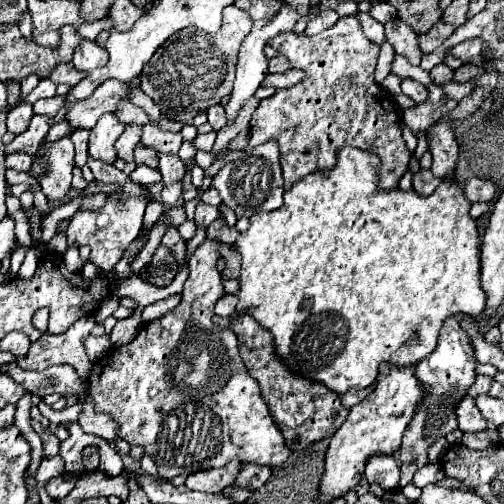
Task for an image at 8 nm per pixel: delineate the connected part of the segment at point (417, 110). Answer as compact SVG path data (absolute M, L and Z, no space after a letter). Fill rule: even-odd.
M426 85L428 89L428 99L420 105L416 105L414 109L406 109L402 111L402 121L412 129L412 133L416 131L428 131L428 127L438 121L440 117L446 117L454 107L456 101L448 99L442 91L442 87L438 85ZM442 99L446 99L446 103L442 103Z

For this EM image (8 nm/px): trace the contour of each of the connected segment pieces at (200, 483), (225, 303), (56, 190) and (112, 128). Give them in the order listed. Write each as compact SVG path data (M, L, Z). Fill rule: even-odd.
M230 461L228 465L224 465L220 469L206 469L206 471L192 473L186 479L186 487L194 489L194 491L208 491L208 493L224 491L226 487L234 485L234 481L240 473L240 465L242 465L242 461Z
M224 295L224 297L216 303L216 315L220 315L220 317L230 317L230 315L234 315L234 313L236 313L236 303L238 303L236 295Z
M68 137L56 141L54 145L48 145L48 151L44 151L48 159L48 175L40 177L42 193L48 197L50 203L60 205L68 199L70 183L72 183L72 169L74 169L74 145Z
M104 113L90 131L90 157L112 163L116 159L114 143L124 131L124 123L114 113Z

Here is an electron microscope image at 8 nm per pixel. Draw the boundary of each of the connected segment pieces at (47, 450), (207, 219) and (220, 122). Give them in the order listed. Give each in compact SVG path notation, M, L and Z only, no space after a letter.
M38 427L38 433L40 433L42 441L44 441L44 455L46 455L46 457L58 455L58 451L60 451L60 441L58 441L58 437L56 437L50 429L40 429L40 427Z
M198 201L198 207L196 207L196 223L200 223L200 225L204 225L204 227L208 227L214 219L218 219L218 207L212 207L212 205L206 205L206 203L202 203L202 201Z
M212 105L208 109L208 123L212 125L214 131L220 131L226 125L226 113L224 113L222 105Z

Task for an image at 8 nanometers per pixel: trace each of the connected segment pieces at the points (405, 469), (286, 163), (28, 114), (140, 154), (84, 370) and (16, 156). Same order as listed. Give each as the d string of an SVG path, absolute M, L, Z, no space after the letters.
M450 317L444 321L440 337L438 337L438 347L426 355L418 367L416 367L416 377L420 381L420 385L424 387L424 401L418 405L416 415L402 439L402 447L400 447L400 461L402 461L402 477L400 477L400 489L404 489L414 473L418 469L422 469L428 459L426 459L426 451L428 447L438 439L438 437L446 437L450 431L458 429L458 421L456 421L456 405L460 401L460 397L466 395L468 387L474 383L476 379L476 359L474 359L474 347L470 343L470 337L466 335L466 331L460 327L460 323L456 321L456 317Z
M346 15L316 37L286 31L268 41L280 55L302 69L306 79L292 89L278 89L274 97L262 99L250 121L246 151L264 141L278 141L286 191L306 175L336 165L336 149L358 147L382 159L380 189L394 189L408 171L410 151L398 127L400 113L392 97L374 83L374 69L380 47L362 31L358 17Z
M22 103L22 105L16 105L10 113L8 113L8 131L20 135L24 133L24 129L28 129L28 121L32 119L34 111L32 111L32 105L30 103Z
M136 143L136 163L144 163L148 167L158 167L158 153L142 143Z
M80 319L64 335L42 335L40 341L32 343L24 357L16 359L18 367L28 371L42 371L50 365L68 363L78 371L80 377L88 377L92 363L88 361L82 339L90 335L94 323L94 319Z
M12 153L6 157L6 167L16 171L28 171L32 165L32 155L28 153Z

